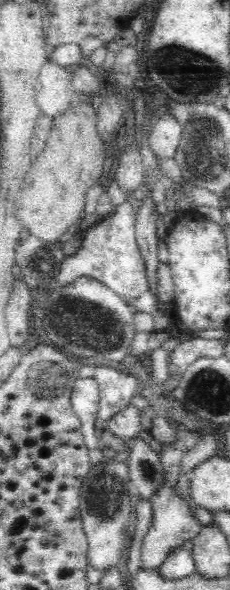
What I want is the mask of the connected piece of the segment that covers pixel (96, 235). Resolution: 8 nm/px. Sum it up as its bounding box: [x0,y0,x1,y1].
[58,201,172,332]

